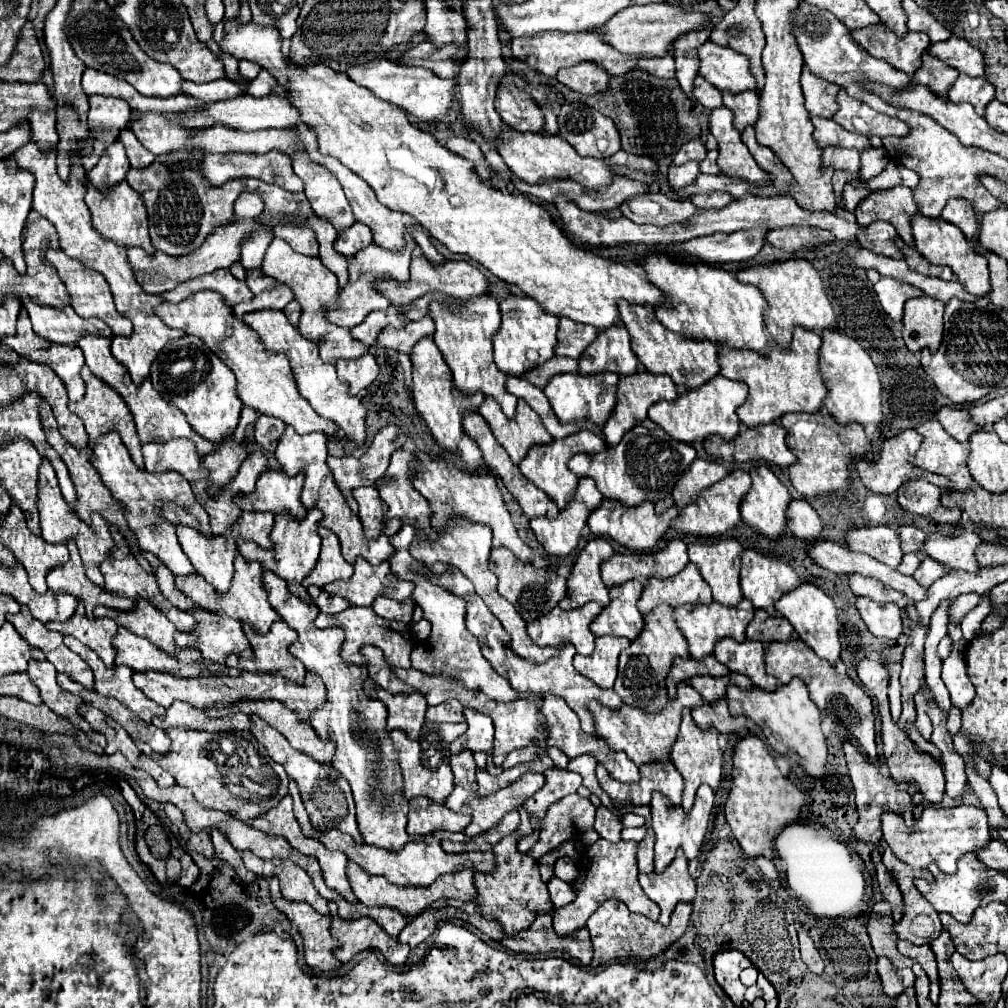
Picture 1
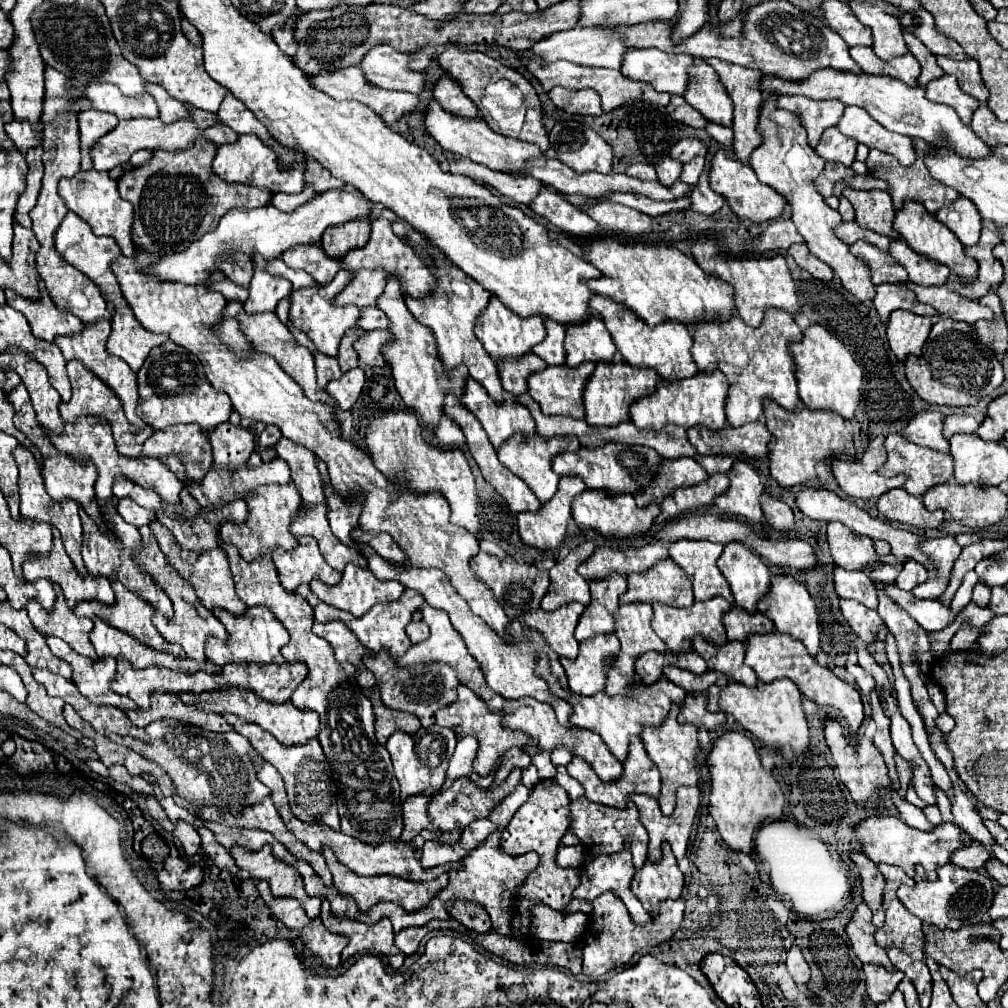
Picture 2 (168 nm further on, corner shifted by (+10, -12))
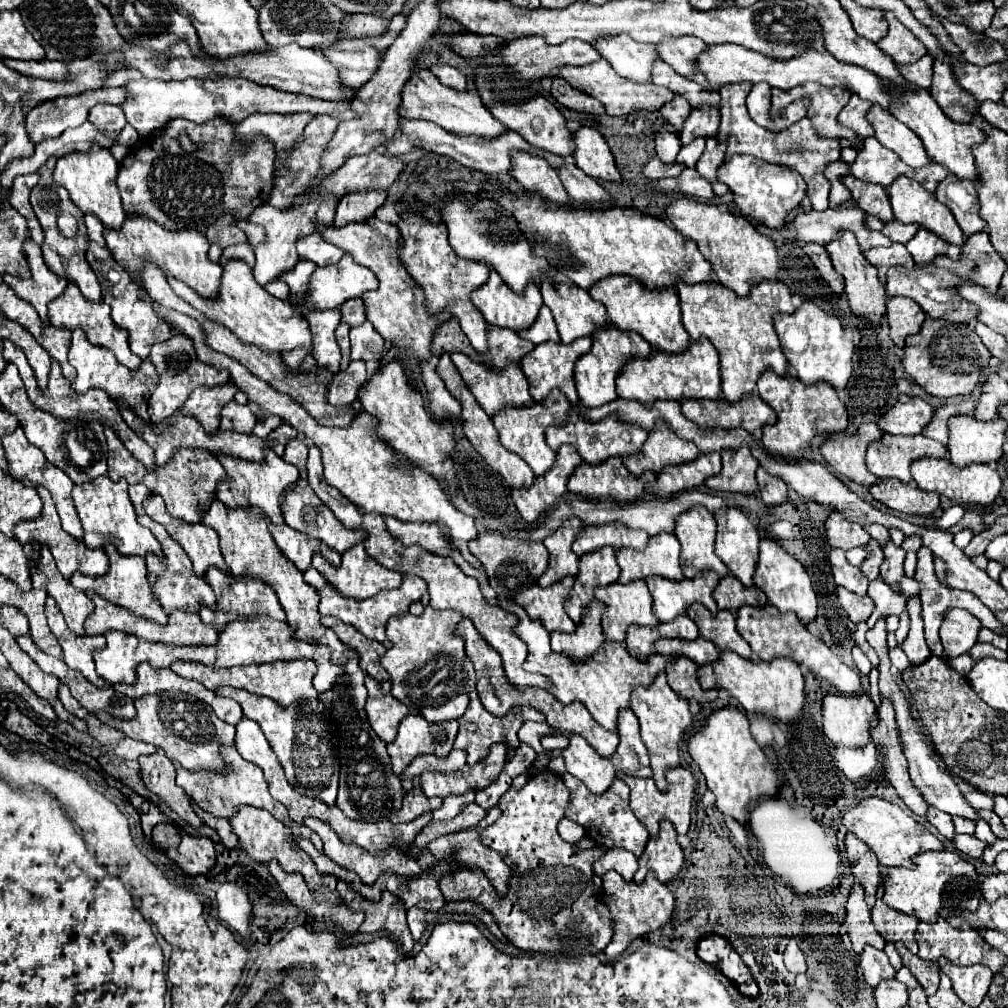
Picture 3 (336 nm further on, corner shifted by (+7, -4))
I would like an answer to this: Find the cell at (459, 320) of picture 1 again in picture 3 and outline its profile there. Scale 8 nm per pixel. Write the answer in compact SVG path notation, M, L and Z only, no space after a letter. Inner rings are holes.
M401 213L397 227L401 231L401 259L405 261L409 275L423 287L429 313L439 313L441 309L447 309L453 317L459 319L459 325L469 337L471 345L479 353L487 351L485 319L469 299L469 293L487 281L487 265L481 265L481 261L465 261L457 257L449 245L445 223L431 223L417 213Z

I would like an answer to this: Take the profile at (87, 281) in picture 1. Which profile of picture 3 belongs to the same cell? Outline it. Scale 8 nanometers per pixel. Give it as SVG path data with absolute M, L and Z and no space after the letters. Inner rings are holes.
M49 159L37 171L41 179L31 189L31 205L33 205L33 211L35 211L41 227L43 227L43 233L45 233L43 257L53 273L57 273L59 277L71 279L89 301L101 301L101 285L97 281L97 275L93 273L93 269L89 267L89 263L85 259L89 237L87 237L87 229L83 223L83 213L81 213L81 209L77 209L77 205L73 205L69 193L53 181L55 161L57 159Z

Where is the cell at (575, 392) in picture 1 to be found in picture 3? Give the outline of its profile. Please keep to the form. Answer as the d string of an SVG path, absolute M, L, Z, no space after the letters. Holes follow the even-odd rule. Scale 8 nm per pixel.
M581 337L581 341L573 341L573 345L561 345L561 343L553 343L553 341L545 341L541 345L535 345L533 353L527 353L521 359L521 369L529 381L531 397L541 403L551 393L551 389L557 387L561 393L567 395L569 403L577 405L579 397L577 397L577 389L575 389L575 381L573 381L573 369L575 369L577 357L581 357L589 349L591 349L591 337Z

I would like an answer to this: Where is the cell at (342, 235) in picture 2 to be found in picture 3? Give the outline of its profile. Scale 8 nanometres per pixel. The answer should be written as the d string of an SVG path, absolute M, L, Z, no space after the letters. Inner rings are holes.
M365 189L365 193L347 193L341 197L335 213L335 227L373 217L375 209L387 199L387 189Z

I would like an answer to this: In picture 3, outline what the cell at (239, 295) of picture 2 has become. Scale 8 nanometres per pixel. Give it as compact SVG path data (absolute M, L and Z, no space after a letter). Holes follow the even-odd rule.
M247 243L247 245L231 245L229 249L223 251L221 255L221 265L225 265L229 259L243 259L249 267L255 265L255 253L253 253L253 247Z

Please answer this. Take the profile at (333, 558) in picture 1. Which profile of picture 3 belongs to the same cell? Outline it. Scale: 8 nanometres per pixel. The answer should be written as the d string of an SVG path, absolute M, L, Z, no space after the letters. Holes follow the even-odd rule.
M269 525L269 531L279 549L285 553L285 557L291 559L301 571L311 567L312 557L317 552L335 567L341 563L341 555L335 549L329 549L325 543L320 543L313 537L308 538L305 533L295 531L289 525Z

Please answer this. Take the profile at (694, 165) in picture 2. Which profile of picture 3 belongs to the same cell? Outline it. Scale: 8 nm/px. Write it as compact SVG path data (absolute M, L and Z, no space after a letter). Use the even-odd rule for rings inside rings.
M699 137L697 141L693 141L689 145L683 145L683 149L677 155L677 161L683 163L683 165L687 165L687 167L695 167L695 163L703 155L703 151L705 151L705 137L703 139Z

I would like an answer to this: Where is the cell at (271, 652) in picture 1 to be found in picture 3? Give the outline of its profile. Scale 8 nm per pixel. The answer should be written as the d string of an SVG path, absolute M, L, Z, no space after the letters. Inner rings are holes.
M209 569L209 573L205 573L205 579L209 581L209 585L213 587L215 595L217 595L217 607L215 609L207 609L205 605L201 605L199 615L203 619L203 623L211 623L217 627L217 631L221 631L227 623L235 621L235 619L249 619L249 617L259 617L259 615L269 615L273 619L285 621L285 611L277 599L277 595L273 593L273 589L269 585L265 585L265 581L257 581L255 577L233 577L221 569Z

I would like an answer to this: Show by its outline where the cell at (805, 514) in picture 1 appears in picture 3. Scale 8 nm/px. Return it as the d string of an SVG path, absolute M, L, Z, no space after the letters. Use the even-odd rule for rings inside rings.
M757 469L757 483L761 489L761 499L765 505L781 505L787 499L787 485L781 481L781 477L773 477L765 469Z

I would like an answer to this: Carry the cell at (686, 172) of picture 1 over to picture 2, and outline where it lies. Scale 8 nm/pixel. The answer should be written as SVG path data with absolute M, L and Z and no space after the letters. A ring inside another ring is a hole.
M670 157L662 159L658 165L656 165L656 173L658 173L658 181L662 185L674 185L678 179L680 179L680 173L682 173L682 163L680 161L674 161Z

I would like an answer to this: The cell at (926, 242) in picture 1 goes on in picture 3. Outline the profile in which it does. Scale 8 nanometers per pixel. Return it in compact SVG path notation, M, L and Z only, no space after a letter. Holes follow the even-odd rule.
M897 177L893 181L893 185L887 187L887 193L889 193L889 201L893 205L893 213L895 213L895 219L903 221L903 223L919 223L921 227L933 231L935 235L939 235L941 239L949 241L951 245L957 245L957 247L963 247L965 243L965 237L963 237L963 231L961 227L957 225L953 213L949 211L947 205L939 203L935 193L929 193L927 189L923 189L917 181L913 179L907 179L907 177Z

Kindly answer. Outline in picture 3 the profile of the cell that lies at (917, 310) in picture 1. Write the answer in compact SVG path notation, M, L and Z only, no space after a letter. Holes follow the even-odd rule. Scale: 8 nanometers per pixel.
M889 297L887 299L887 321L891 327L891 339L897 347L905 345L905 337L919 333L925 313L909 297Z

